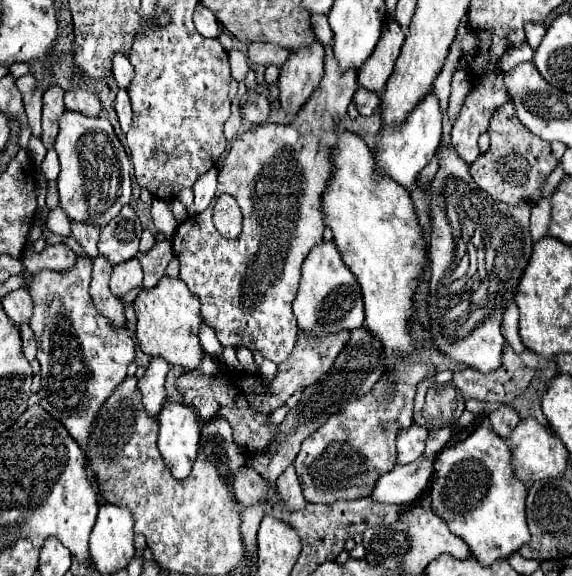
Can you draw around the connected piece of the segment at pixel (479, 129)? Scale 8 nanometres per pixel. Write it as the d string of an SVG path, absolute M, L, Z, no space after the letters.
M502 73L486 77L480 87L474 87L460 111L452 127L452 145L456 153L472 165L480 155L478 137L488 129L488 121L492 113L508 101L508 91L502 81Z

